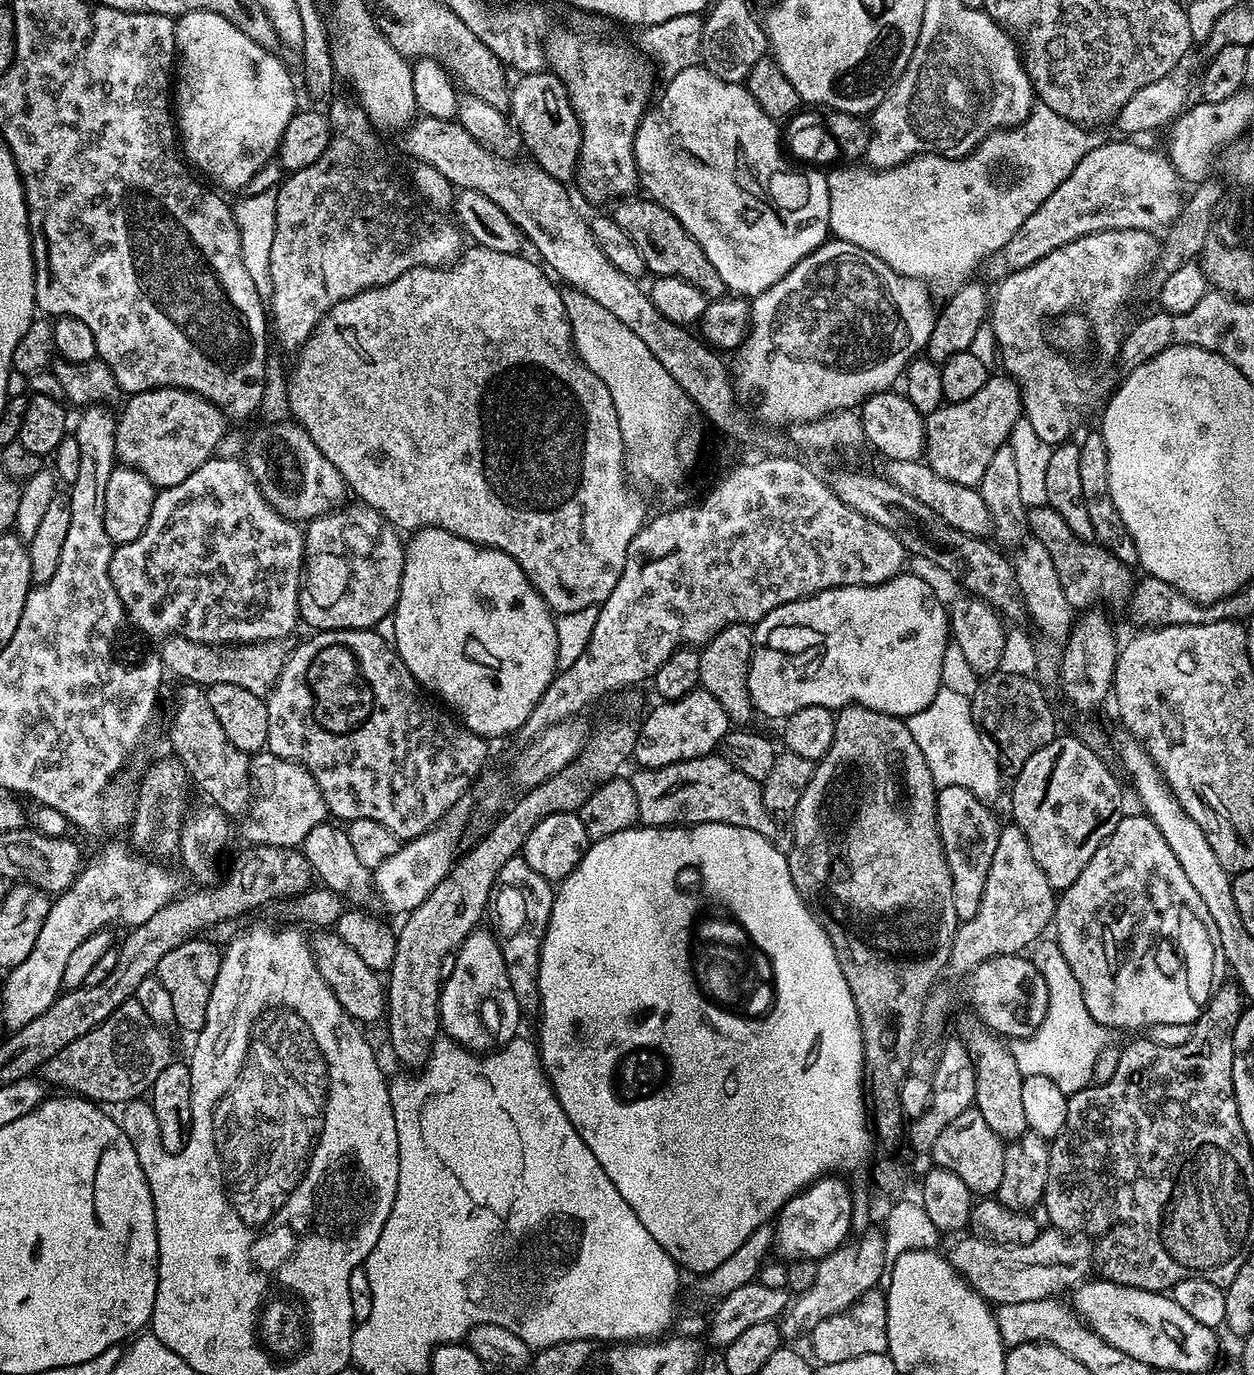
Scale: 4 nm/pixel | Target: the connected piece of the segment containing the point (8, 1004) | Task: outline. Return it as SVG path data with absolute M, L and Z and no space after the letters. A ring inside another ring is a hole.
M53 899L46 922L42 924L38 938L35 939L34 949L23 962L9 969L5 975L7 978L2 990L2 1020L7 1031L25 1028L34 1018L48 1012L61 993L72 952L68 952L68 940L64 940L60 932L52 932L52 928L56 928L56 916L60 916L60 904Z

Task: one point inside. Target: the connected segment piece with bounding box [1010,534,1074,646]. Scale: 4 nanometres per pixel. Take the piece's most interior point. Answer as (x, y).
(1037, 581)

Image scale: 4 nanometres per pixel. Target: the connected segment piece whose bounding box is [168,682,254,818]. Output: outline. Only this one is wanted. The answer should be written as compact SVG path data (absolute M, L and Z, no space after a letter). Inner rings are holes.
M191 682L176 696L176 713L168 728L168 740L172 743L175 757L188 769L191 781L201 788L211 803L221 809L229 818L239 812L247 813L253 803L253 784L249 779L249 753L238 750L234 742L226 738L222 722L214 718L210 710L207 691L201 685Z

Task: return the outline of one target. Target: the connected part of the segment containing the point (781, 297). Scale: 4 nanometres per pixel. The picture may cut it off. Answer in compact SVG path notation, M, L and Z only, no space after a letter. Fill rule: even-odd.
M829 238L819 248L806 258L802 258L797 264L785 274L781 280L774 282L770 290L766 290L761 296L751 301L752 305L752 326L748 333L747 340L740 345L735 353L736 365L733 363L730 368L730 376L734 381L734 389L741 401L749 400L756 407L756 412L768 424L801 424L807 425L814 420L822 420L834 412L855 409L864 403L868 397L875 392L886 392L893 387L892 384L901 379L904 369L908 367L909 361L919 357L927 349L928 339L936 325L938 315L937 309L932 309L932 300L928 297L929 285L923 279L915 280L909 276L898 274L882 258L862 250L845 240Z

